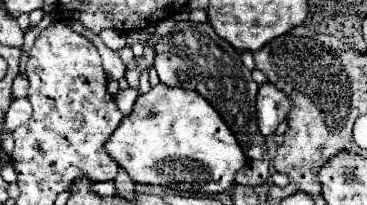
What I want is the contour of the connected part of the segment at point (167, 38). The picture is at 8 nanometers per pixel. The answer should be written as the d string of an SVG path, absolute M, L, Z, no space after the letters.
M176 22L176 26L160 38L156 44L156 52L174 52L180 56L196 74L198 94L204 96L212 108L222 116L232 134L236 136L240 148L246 154L244 168L236 174L236 184L244 186L262 186L270 176L270 156L266 150L266 142L256 126L256 94L258 84L252 80L250 70L242 64L240 52L236 52L228 42L224 42L208 22Z

